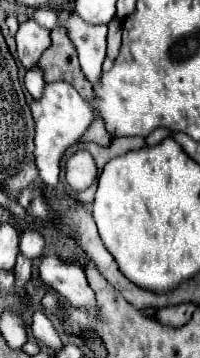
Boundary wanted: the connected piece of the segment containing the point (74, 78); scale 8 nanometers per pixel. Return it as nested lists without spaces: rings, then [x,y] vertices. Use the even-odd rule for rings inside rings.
[[[52,30],[52,44],[42,54],[38,66],[44,70],[46,82],[66,80],[78,92],[82,92],[84,98],[92,98],[92,84],[82,74],[78,64],[78,54],[74,46],[70,46],[70,38],[66,38],[62,30]]]

